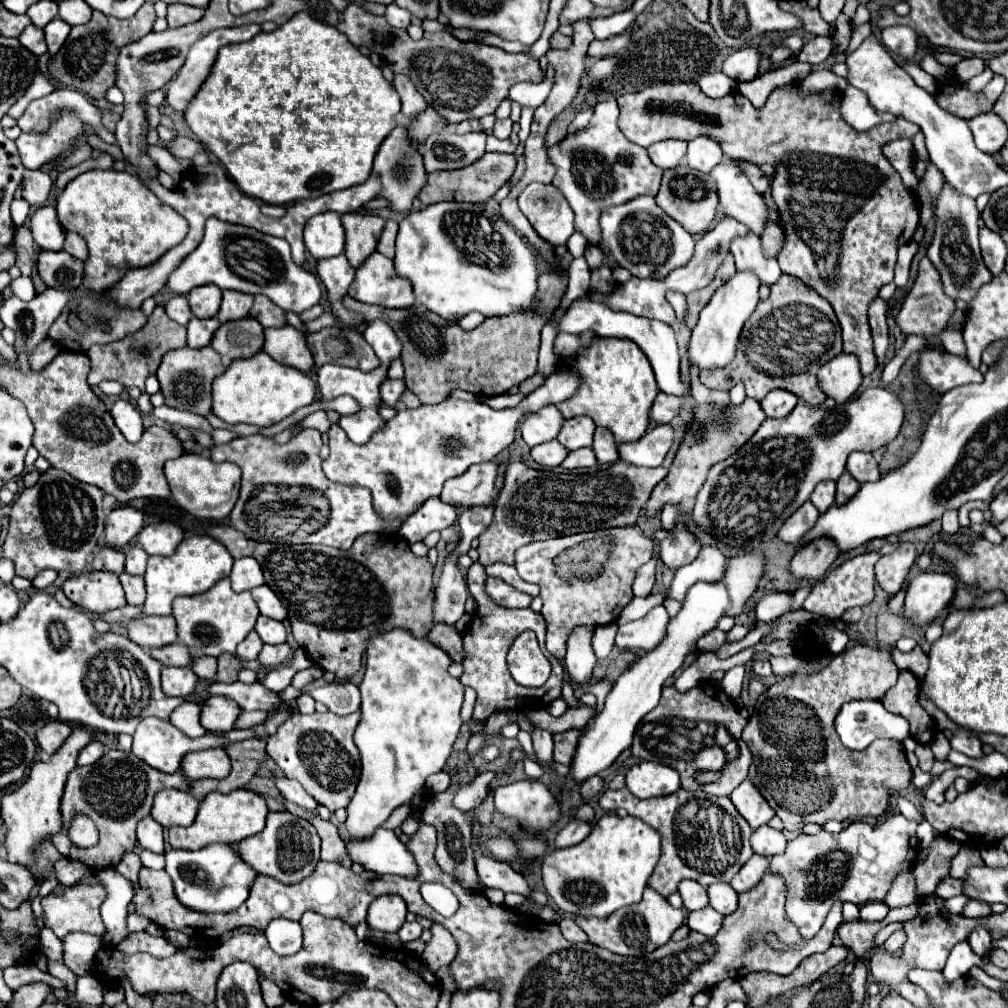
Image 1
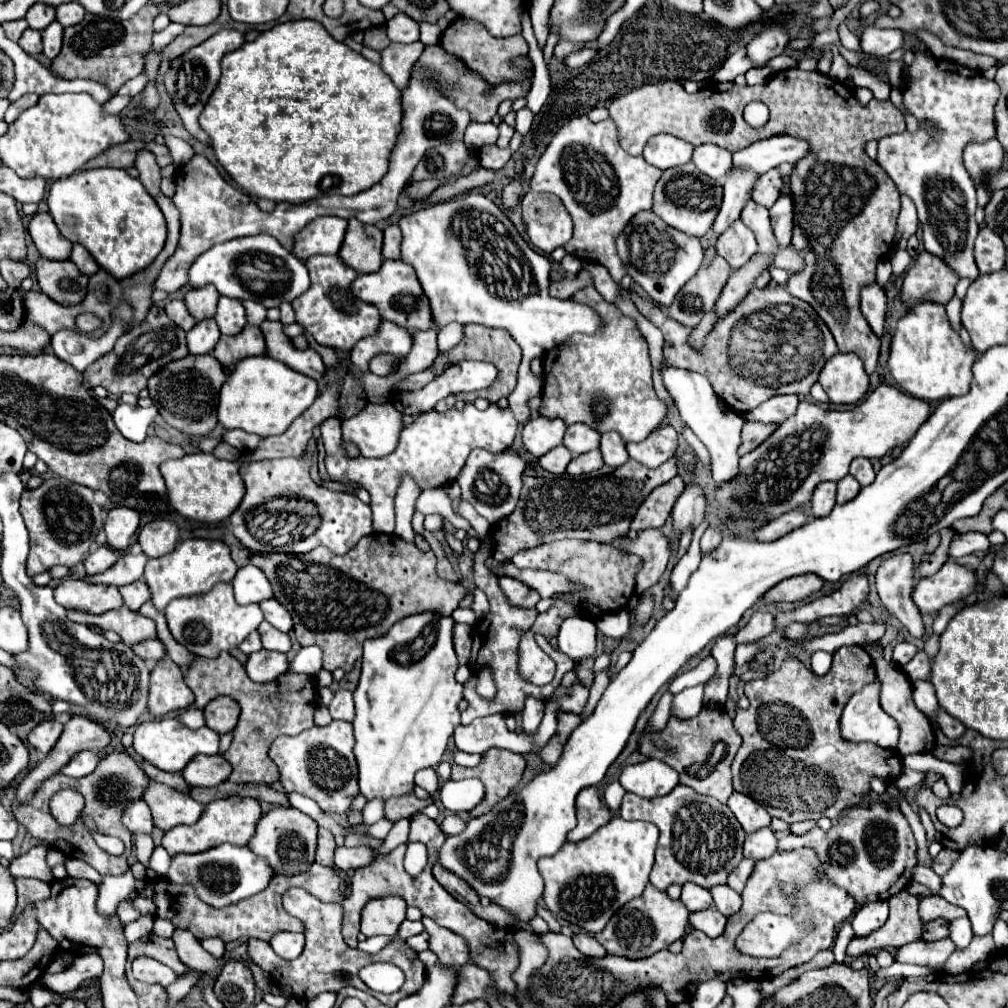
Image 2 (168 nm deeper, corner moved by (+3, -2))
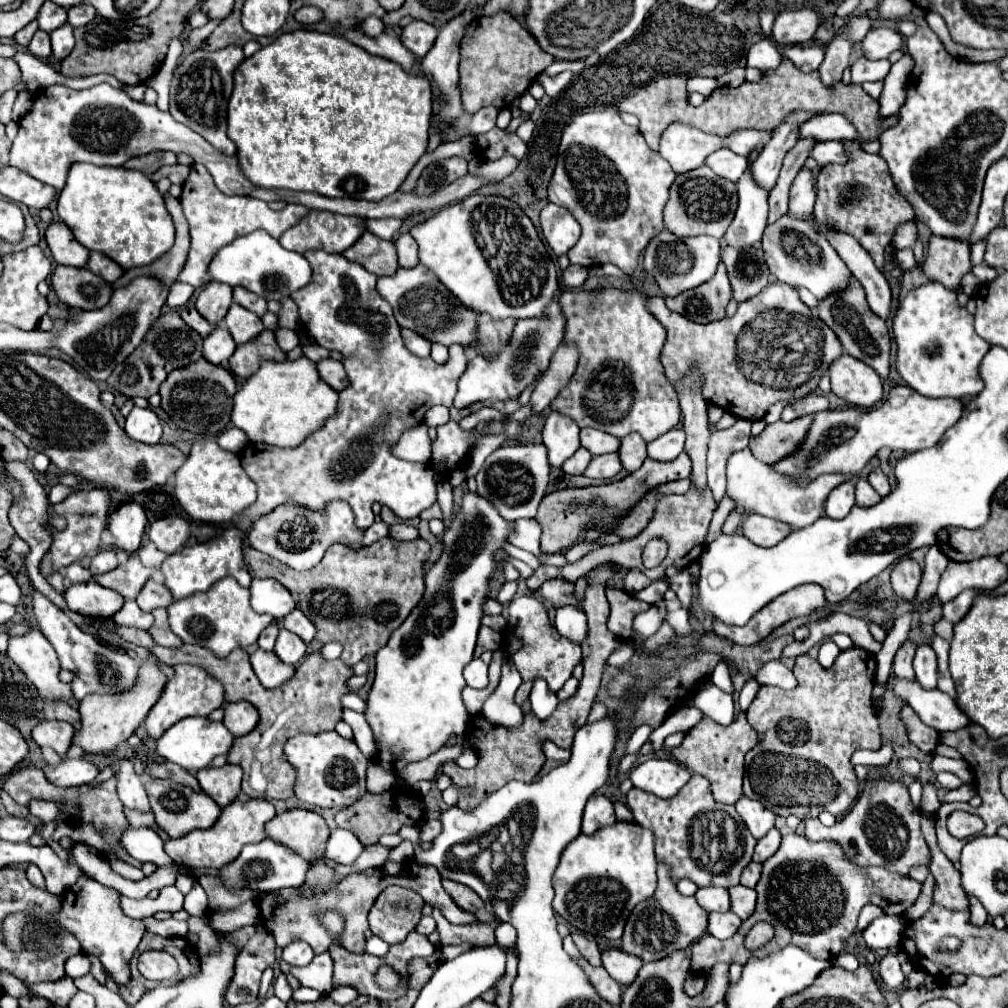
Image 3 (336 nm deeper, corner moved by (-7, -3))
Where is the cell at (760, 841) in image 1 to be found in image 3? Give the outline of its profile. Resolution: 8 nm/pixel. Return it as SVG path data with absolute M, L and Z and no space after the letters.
M777 828L769 830L767 836L763 836L761 840L757 840L755 852L753 852L753 860L755 862L765 862L769 856L773 856L781 846L781 834Z

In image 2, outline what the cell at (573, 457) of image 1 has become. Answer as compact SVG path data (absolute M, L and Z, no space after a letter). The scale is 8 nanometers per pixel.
M589 451L589 453L583 453L579 457L575 457L571 463L569 463L569 469L567 473L569 475L583 475L583 473L591 473L591 471L597 471L601 469L605 463L603 463L603 457L599 451Z

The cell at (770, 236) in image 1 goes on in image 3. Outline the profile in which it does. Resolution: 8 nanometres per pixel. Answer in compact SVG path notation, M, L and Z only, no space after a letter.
M801 168L795 182L791 184L789 216L797 220L809 220L813 214L813 204L815 204L815 188L811 172L807 168Z

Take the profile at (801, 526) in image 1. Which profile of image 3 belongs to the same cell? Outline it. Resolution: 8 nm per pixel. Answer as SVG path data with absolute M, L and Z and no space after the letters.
M749 514L743 522L743 534L759 546L775 546L787 534L791 534L791 530L793 528L787 526L785 522L779 522L775 518L767 518L761 514Z

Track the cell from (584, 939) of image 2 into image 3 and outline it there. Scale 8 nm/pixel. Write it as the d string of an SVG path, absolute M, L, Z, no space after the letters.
M607 948L601 952L601 962L603 968L621 984L627 986L635 980L639 968L641 968L641 960L633 954L625 954L617 948Z

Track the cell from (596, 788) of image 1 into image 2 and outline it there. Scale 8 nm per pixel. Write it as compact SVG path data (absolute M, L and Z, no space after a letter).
M585 787L577 795L577 827L569 831L569 841L587 839L593 831L605 825L611 819L611 811L601 801L595 787Z

